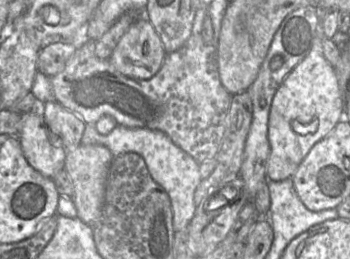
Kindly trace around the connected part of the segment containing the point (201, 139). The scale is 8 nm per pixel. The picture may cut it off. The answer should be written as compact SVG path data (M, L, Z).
M192 34L183 46L166 54L159 71L147 80L134 80L122 75L108 59L98 58L94 49L95 43L90 39L78 40L78 47L65 68L51 77L53 100L78 115L86 124L95 124L102 116L109 115L118 125L162 131L198 163L216 158L232 102L232 94L220 80L216 46L205 43L201 34Z

